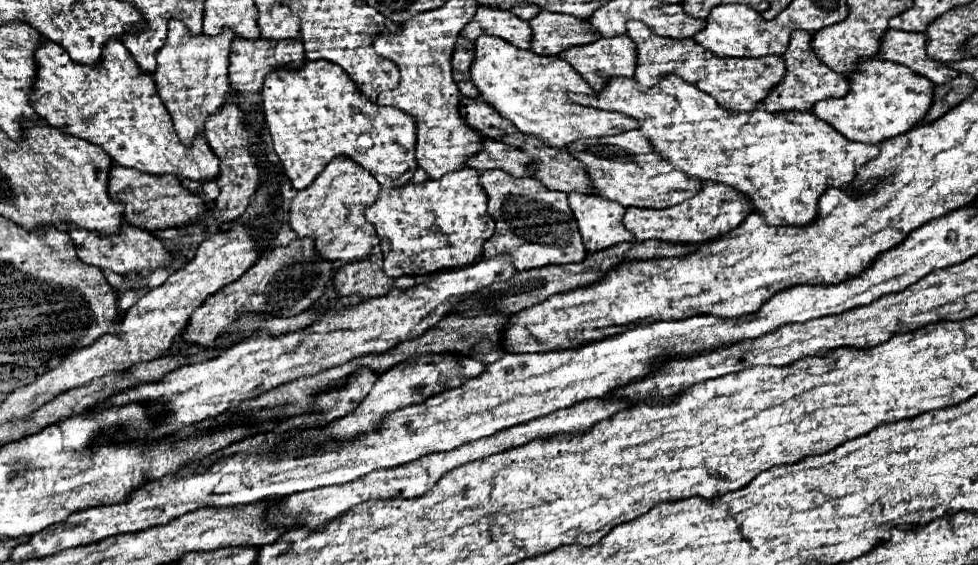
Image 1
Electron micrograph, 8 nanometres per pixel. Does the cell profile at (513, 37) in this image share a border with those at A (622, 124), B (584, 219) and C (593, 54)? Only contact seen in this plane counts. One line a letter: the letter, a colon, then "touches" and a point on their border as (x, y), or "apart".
A: touches (503, 40)
B: apart
C: apart

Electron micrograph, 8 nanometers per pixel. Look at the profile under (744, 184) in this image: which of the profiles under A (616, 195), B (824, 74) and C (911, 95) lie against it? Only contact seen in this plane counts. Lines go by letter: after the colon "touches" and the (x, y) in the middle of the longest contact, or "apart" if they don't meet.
A: touches (665, 159)
B: touches (783, 110)
C: touches (840, 132)

